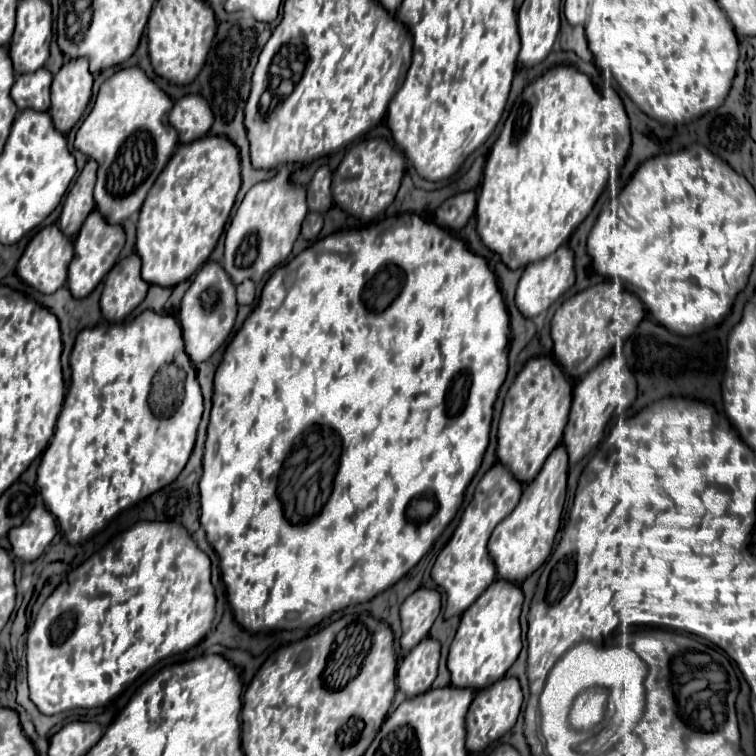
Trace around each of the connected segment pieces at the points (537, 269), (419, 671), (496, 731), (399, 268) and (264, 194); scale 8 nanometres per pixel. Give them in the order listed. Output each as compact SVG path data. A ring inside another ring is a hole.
M562 245L554 255L550 255L550 259L532 263L524 269L518 289L516 289L516 307L520 309L524 317L534 319L542 311L548 311L574 285L574 281L576 281L574 253L568 249L568 245Z
M426 637L398 665L396 675L398 689L404 691L406 697L426 693L438 675L438 663L440 663L440 643L436 639Z
M514 677L500 679L498 683L494 683L494 687L488 687L486 691L478 691L466 715L466 749L470 753L480 753L488 749L494 741L504 737L514 727L520 715L522 699L524 695L522 695L520 683Z
M410 215L408 219L394 217L388 223L390 227L374 225L372 229L328 235L294 257L286 267L278 267L264 285L258 307L226 347L216 371L204 451L204 475L200 479L200 523L208 543L220 557L222 581L226 585L228 603L234 609L234 619L250 633L316 627L332 613L348 605L366 603L398 583L418 565L454 519L462 505L464 489L478 471L488 447L492 407L508 373L510 345L508 311L496 277L480 255L468 251L460 239L440 229L436 223L424 221L418 215ZM290 273L294 273L294 281L286 289L286 275ZM292 495L298 503L302 495L306 495L308 507L286 507L290 503L286 499ZM302 509L316 515L294 515L294 511L302 513Z
M280 167L274 179L254 185L236 209L232 225L226 233L224 269L232 277L234 285L240 285L246 279L258 283L266 273L282 265L288 259L296 237L300 235L300 225L306 213L306 191L290 185L288 167Z

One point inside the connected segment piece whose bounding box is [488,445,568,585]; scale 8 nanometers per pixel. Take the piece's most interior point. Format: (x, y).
(522, 542)

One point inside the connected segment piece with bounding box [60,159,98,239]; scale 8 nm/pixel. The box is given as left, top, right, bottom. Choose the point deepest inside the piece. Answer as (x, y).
(79, 203)

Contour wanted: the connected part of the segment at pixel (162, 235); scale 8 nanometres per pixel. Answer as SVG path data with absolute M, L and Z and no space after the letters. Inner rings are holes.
M208 135L190 145L178 145L140 211L136 253L142 259L142 279L160 287L190 279L214 251L240 185L238 149L230 139Z

